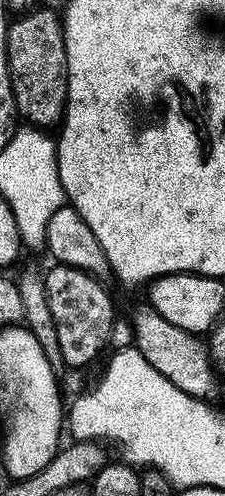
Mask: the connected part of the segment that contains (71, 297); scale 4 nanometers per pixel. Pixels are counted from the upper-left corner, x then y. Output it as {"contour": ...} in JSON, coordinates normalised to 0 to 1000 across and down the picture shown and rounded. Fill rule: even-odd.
{"contour":[[[240,532],[227,542],[200,550],[204,607],[231,625],[231,649],[249,649],[267,714],[284,714],[298,744],[364,742],[480,702],[516,643],[507,605],[476,575],[373,544],[280,532]]]}

